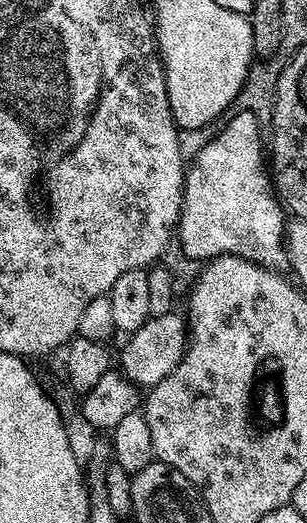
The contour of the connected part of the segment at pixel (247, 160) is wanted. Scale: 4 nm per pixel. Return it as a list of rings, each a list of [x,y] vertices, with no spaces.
[[[252,113],[236,114],[194,156],[191,166],[195,166],[186,170],[177,245],[179,241],[184,255],[198,263],[230,255],[279,271],[288,264],[285,211],[272,192],[273,181],[265,168],[265,141],[259,138],[261,122]]]

